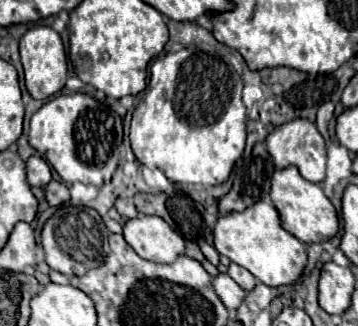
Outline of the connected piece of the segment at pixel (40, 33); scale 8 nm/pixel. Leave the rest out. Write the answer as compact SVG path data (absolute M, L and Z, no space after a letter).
M36 26L30 28L22 38L20 38L20 60L24 66L24 78L26 78L26 88L32 98L36 100L46 100L60 92L66 84L68 78L68 66L66 66L66 54L62 40L58 32L54 32L48 26Z

